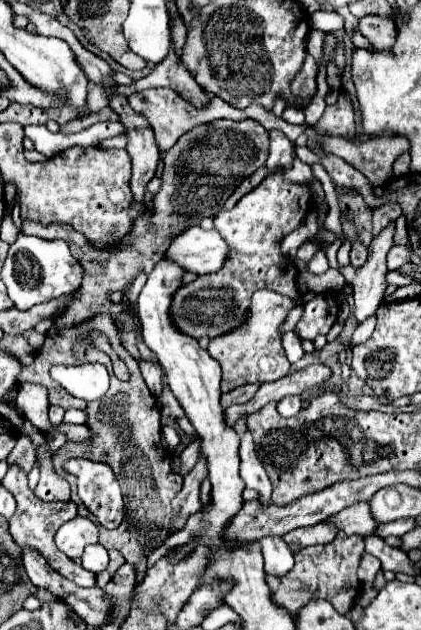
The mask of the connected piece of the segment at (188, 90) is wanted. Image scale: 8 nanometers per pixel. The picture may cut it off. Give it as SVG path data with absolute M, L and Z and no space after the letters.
M171 38L171 50L169 50L167 58L161 60L149 76L135 80L131 86L117 86L117 92L133 94L133 92L141 92L147 88L165 88L165 86L173 88L177 94L181 94L195 106L201 106L207 102L207 94L203 92L203 88L191 78L189 70L179 62L179 56L173 48L173 38Z

